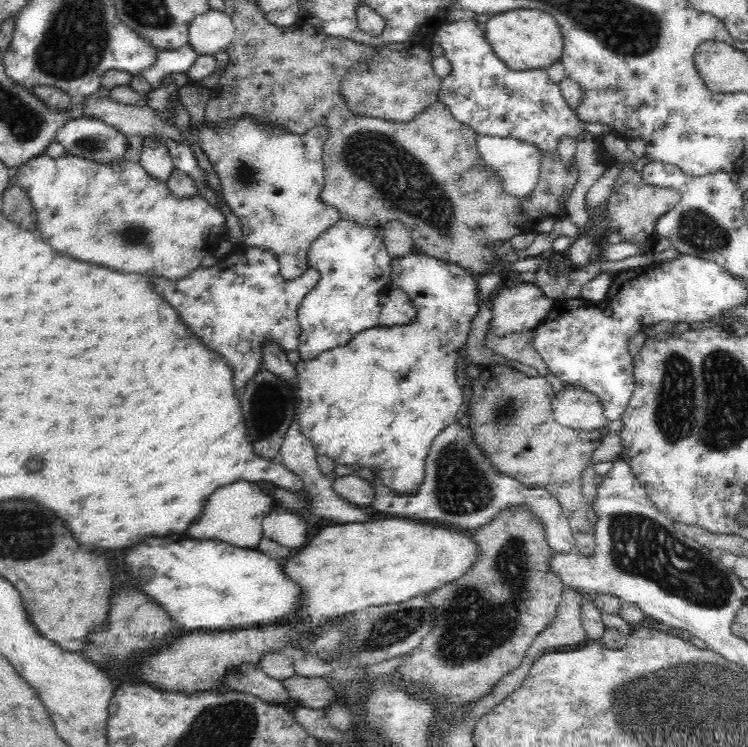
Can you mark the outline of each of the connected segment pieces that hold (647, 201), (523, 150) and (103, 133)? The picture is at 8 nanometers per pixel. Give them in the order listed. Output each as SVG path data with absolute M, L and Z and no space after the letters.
M632 163L622 164L620 178L614 184L612 196L607 198L606 218L608 218L610 230L616 230L622 234L624 241L646 248L648 242L654 242L656 220L659 220L660 216L672 210L681 201L681 193L670 187L654 187L644 184L641 174L634 172L632 166Z
M480 136L477 138L477 149L488 169L499 179L503 178L501 187L508 195L517 199L527 197L537 186L541 154L534 146L518 138Z
M85 115L80 119L70 120L68 124L60 128L54 142L64 149L64 155L83 157L84 160L98 164L121 165L134 155L129 150L129 141L124 134L106 125L102 120Z

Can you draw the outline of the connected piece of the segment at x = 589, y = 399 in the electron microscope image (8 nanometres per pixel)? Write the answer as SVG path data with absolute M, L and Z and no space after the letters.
M572 384L553 397L551 412L558 424L580 431L600 430L609 423L600 399Z

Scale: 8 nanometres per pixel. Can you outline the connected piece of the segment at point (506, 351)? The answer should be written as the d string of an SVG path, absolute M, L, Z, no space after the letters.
M530 331L507 334L503 337L488 333L485 345L496 355L518 360L522 364L534 367L540 376L545 377L548 374L547 364L544 363L534 345L530 343Z

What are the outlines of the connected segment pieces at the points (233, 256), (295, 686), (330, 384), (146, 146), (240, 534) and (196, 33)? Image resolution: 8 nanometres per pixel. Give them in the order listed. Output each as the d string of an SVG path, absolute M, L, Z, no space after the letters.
M236 246L228 254L218 258L218 262L211 267L198 267L183 279L168 280L161 277L151 278L153 287L168 304L178 312L186 327L196 335L210 350L217 352L225 359L233 371L233 382L236 395L240 398L246 383L263 366L263 347L268 342L277 343L285 351L297 350L299 345L300 325L297 319L297 308L300 300L320 280L319 272L307 267L302 276L289 282L282 279L279 271L277 256L266 248Z
M294 674L280 683L284 685L288 698L292 698L296 704L308 708L325 709L327 704L335 702L334 691L322 677L304 678Z
M413 253L402 258L393 258L392 274L390 274L391 284L398 287L406 293L410 302L416 307L416 320L407 325L386 327L374 326L354 335L354 338L336 348L321 352L315 359L300 359L295 364L297 387L296 398L298 398L296 420L300 432L308 437L315 446L318 455L329 456L336 464L346 464L352 466L355 471L359 468L370 468L381 476L381 482L386 487L391 488L400 496L415 495L424 478L424 460L428 454L428 448L431 447L432 440L439 434L443 428L455 421L460 415L466 404L467 395L464 387L456 383L456 350L467 342L468 328L472 316L478 312L476 300L478 300L477 280L469 271L465 271L461 266L454 263L438 260L424 253Z
M148 139L143 144L138 159L144 171L148 172L152 179L158 179L162 183L166 183L175 168L166 143L159 142L156 139Z
M238 480L236 484L218 488L206 502L202 516L196 524L192 524L186 532L186 536L192 538L212 538L230 544L238 548L256 549L258 542L263 536L264 517L273 513L272 508L275 502L273 498L266 495L257 482Z
M210 12L195 16L189 28L189 45L200 55L214 55L227 50L235 35L231 17L224 12Z

